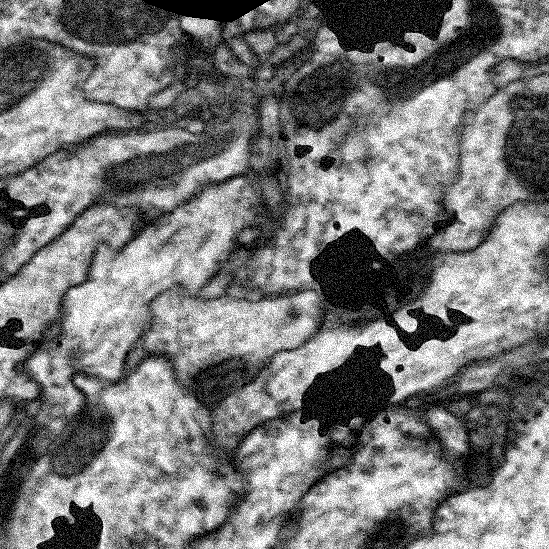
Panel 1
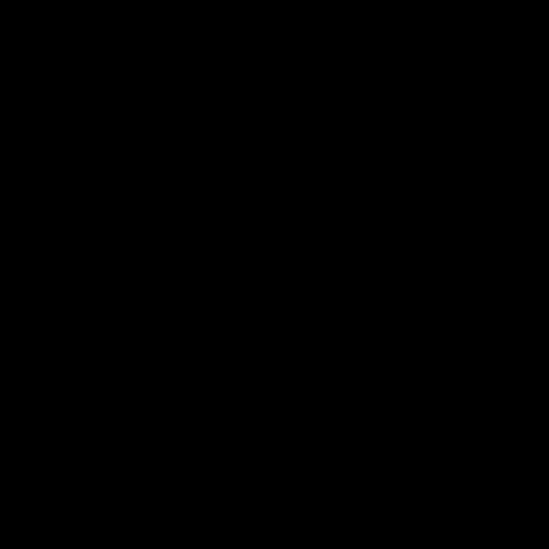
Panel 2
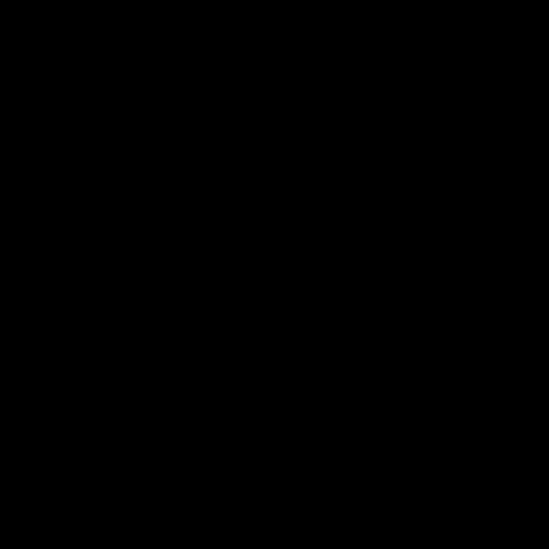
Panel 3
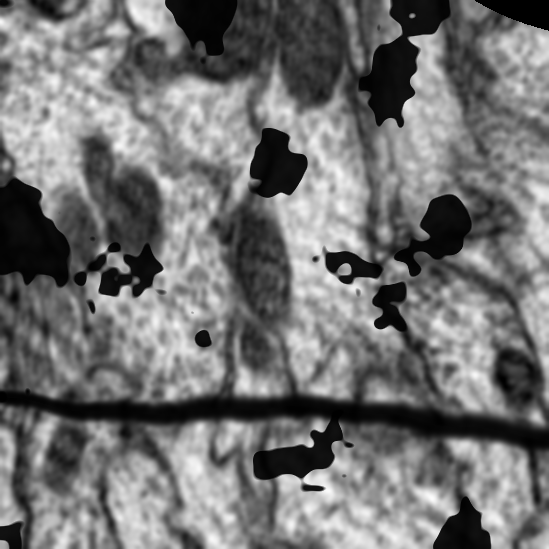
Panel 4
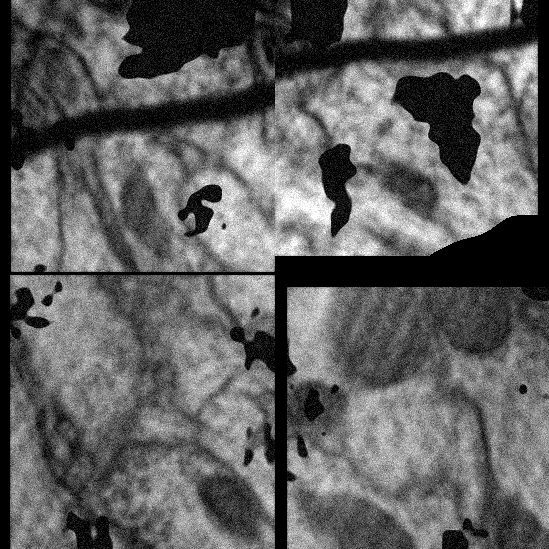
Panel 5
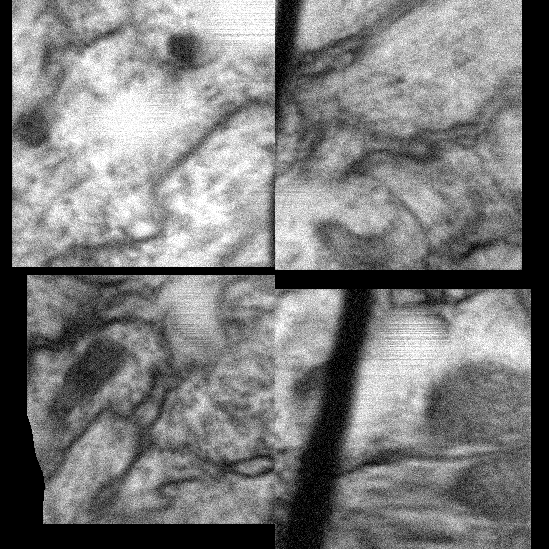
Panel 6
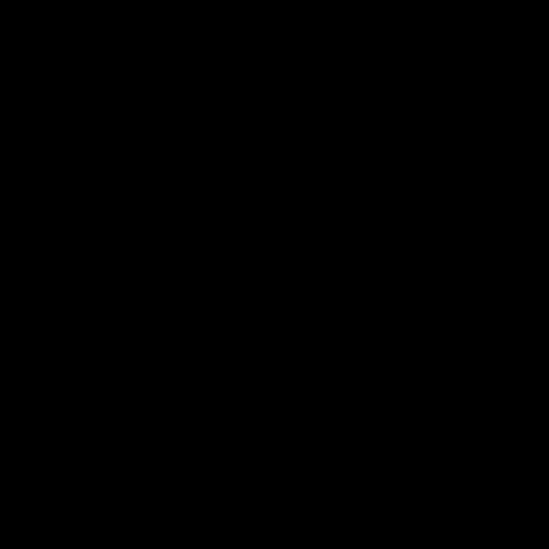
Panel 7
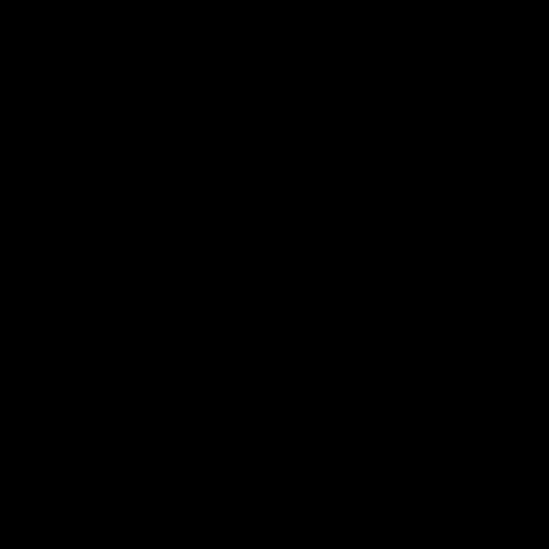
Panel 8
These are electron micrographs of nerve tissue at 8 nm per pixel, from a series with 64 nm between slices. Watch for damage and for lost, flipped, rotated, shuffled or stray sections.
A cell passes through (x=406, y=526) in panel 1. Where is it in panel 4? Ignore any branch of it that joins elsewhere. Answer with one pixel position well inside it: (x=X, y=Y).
(x=484, y=366)

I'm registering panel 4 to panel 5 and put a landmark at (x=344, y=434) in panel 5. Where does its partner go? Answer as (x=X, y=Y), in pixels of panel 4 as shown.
(x=159, y=105)

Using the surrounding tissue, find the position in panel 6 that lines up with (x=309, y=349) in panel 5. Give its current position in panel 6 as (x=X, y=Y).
(x=480, y=336)

